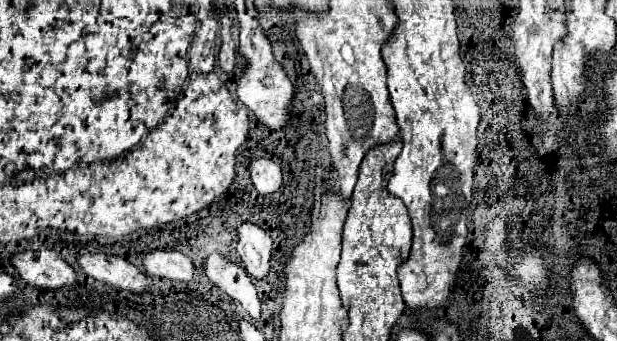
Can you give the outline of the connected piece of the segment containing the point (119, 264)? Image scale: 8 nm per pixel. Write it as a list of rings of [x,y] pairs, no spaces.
[[[103,252],[83,254],[77,258],[77,264],[87,276],[121,290],[143,292],[151,284],[151,278],[119,256],[107,256]]]

